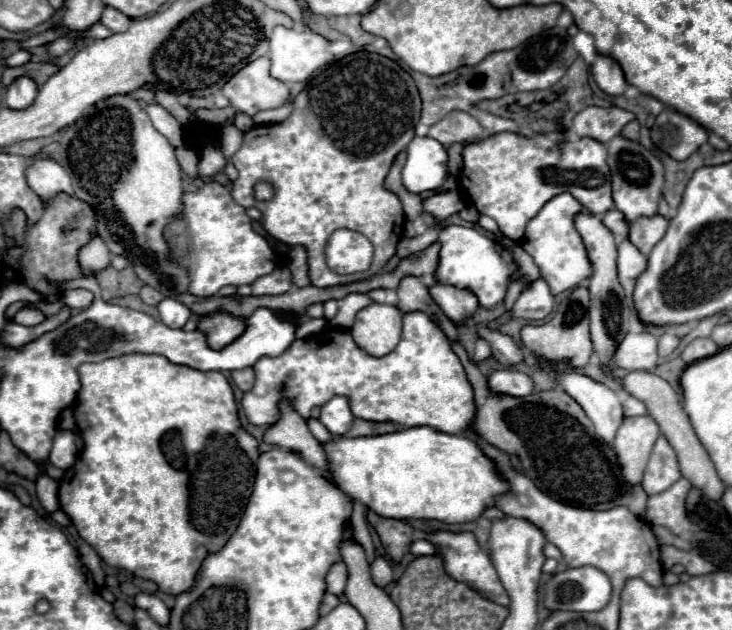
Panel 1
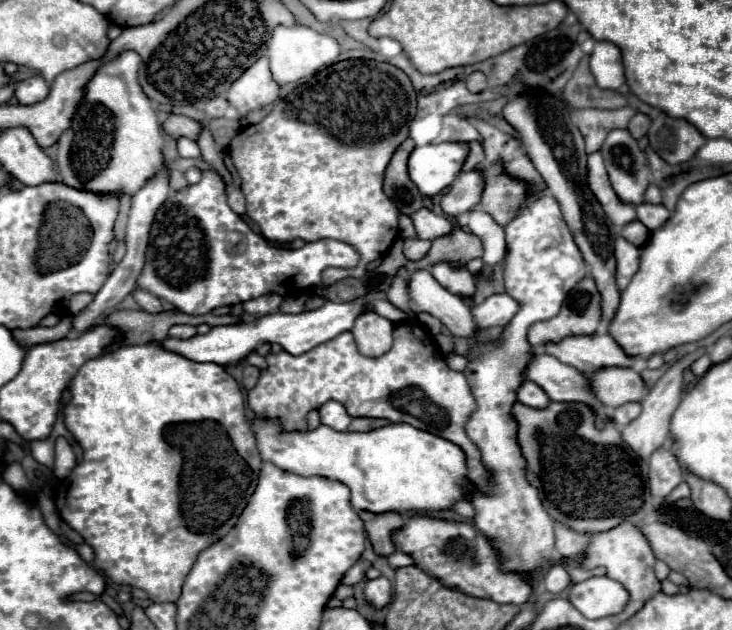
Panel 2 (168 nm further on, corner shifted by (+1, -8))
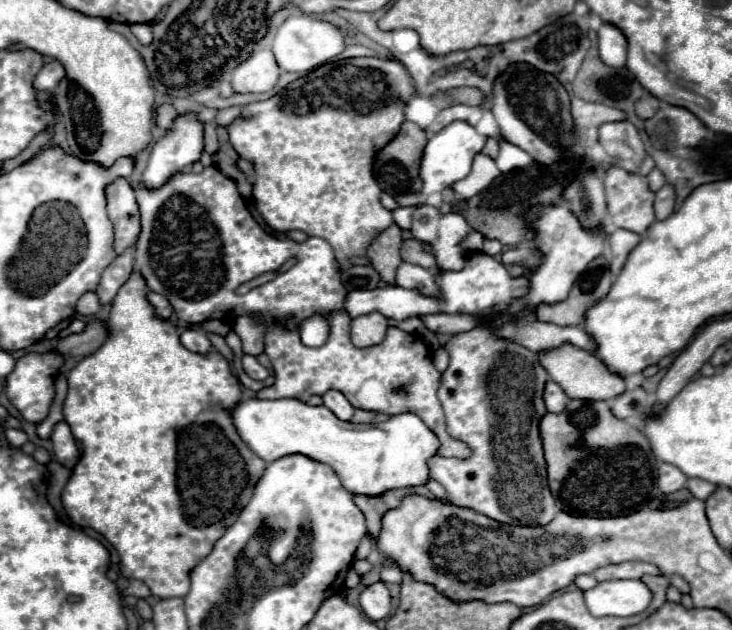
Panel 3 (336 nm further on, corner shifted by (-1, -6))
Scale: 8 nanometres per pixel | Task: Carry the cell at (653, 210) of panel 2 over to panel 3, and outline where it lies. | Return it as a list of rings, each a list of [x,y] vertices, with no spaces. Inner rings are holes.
[[[665,183],[659,191],[657,191],[657,197],[655,197],[655,213],[657,213],[657,219],[667,219],[675,209],[675,187]]]

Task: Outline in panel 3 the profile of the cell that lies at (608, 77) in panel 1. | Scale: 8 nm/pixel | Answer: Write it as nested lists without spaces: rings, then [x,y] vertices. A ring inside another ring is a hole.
[[[601,23],[599,27],[599,55],[609,67],[623,67],[627,61],[627,39],[623,31],[613,23]]]

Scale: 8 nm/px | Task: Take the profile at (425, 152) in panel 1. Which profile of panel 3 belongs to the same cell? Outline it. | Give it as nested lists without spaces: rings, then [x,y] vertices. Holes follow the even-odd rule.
[[[453,121],[451,125],[447,125],[439,133],[435,133],[429,139],[425,153],[423,153],[423,161],[421,161],[421,179],[423,179],[421,195],[427,197],[431,193],[441,193],[443,189],[451,187],[455,181],[469,175],[473,157],[483,149],[485,141],[487,141],[487,137],[477,133],[477,129],[473,125],[469,125],[467,121]]]

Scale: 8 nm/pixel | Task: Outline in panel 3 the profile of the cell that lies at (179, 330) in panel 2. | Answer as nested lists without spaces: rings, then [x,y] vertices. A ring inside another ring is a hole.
[[[187,329],[187,331],[183,331],[181,343],[183,343],[189,351],[193,351],[193,353],[205,355],[205,353],[211,351],[211,341],[209,341],[207,333],[203,333],[203,331],[199,331],[199,329]]]

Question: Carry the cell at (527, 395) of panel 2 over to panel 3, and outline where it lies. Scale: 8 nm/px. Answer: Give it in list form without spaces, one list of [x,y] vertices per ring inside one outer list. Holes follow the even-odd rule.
[[[551,379],[547,381],[545,385],[545,405],[547,405],[547,411],[551,413],[557,413],[557,411],[565,411],[565,403],[569,403],[569,397],[565,395],[565,391],[561,391],[561,387],[557,387],[557,383],[553,383]]]

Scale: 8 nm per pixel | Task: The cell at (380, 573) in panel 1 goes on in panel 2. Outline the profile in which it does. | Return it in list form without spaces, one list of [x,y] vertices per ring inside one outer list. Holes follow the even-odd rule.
[[[377,577],[367,581],[365,585],[365,599],[373,605],[373,607],[383,607],[389,603],[391,599],[391,583],[387,577]]]

